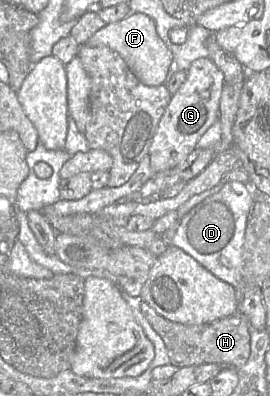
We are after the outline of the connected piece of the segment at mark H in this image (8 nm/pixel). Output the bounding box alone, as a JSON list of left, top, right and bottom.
[140,301,250,368]

